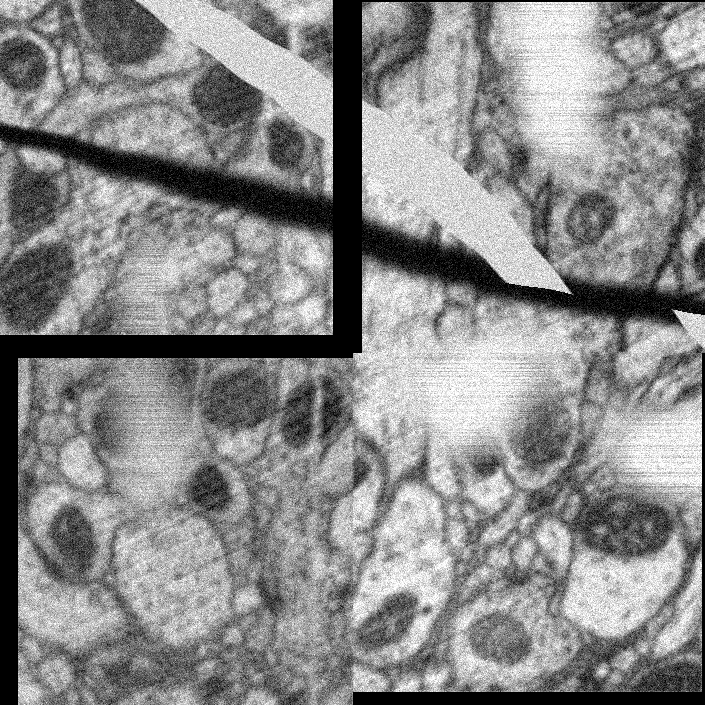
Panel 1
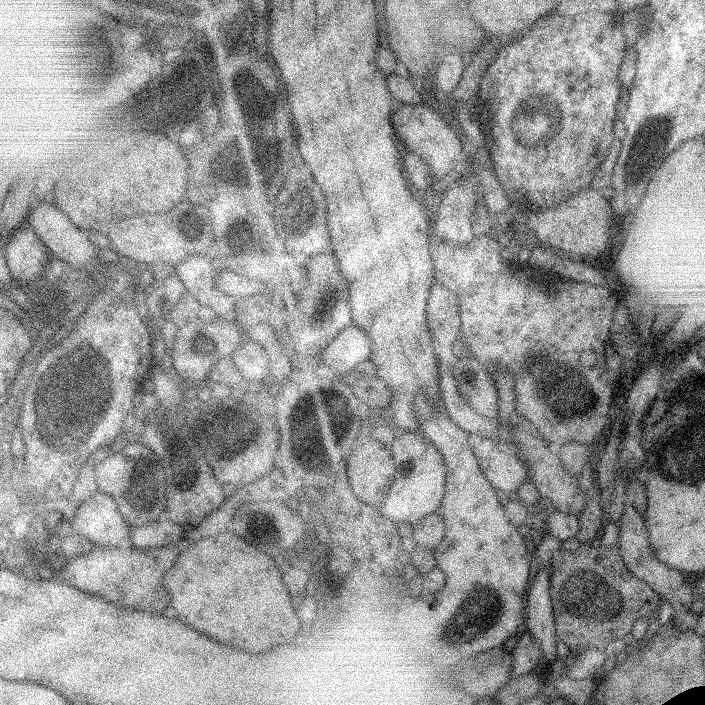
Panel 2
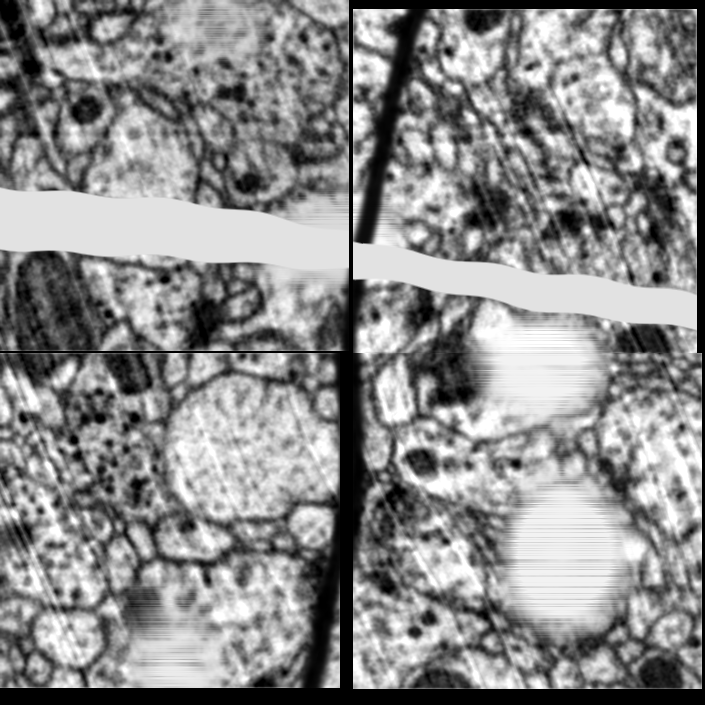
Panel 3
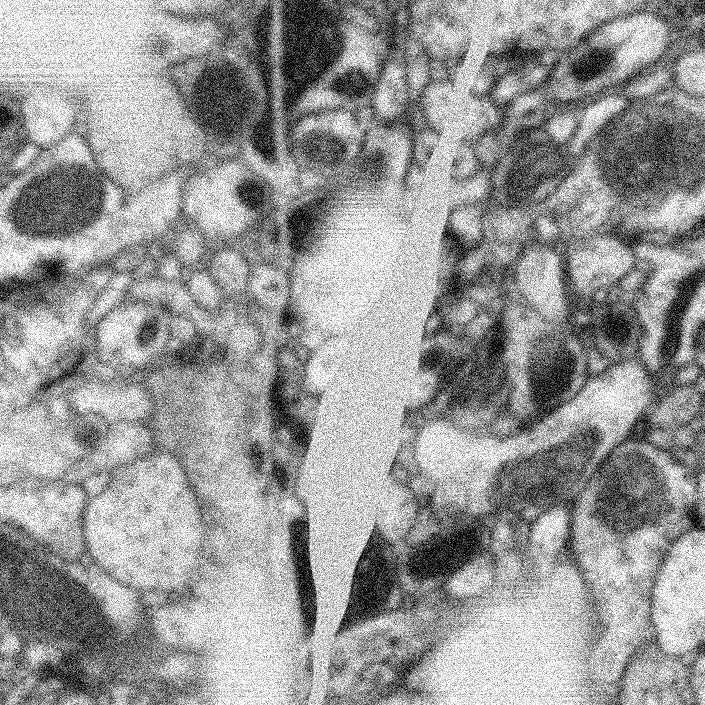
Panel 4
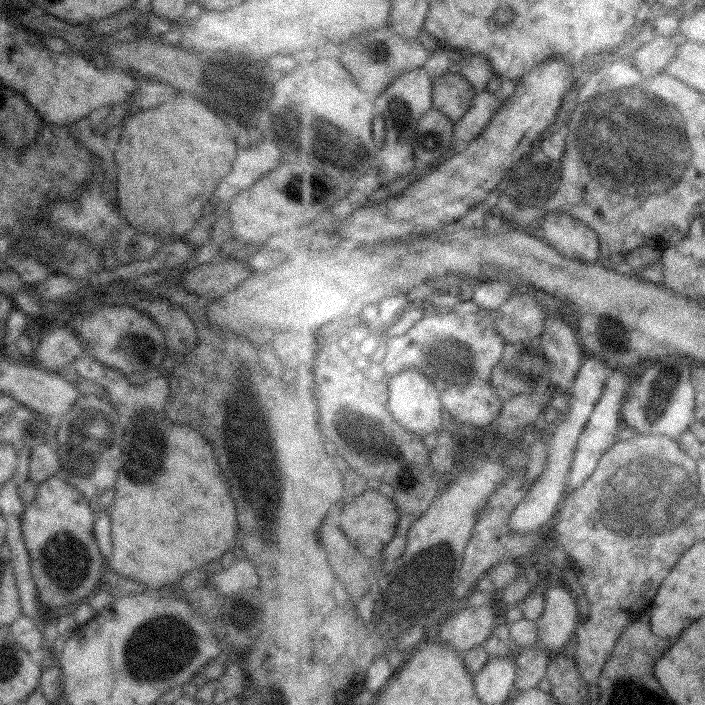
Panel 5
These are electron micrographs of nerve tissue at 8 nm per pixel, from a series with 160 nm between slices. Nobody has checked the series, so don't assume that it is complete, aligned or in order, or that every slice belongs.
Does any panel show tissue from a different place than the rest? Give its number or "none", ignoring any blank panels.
3

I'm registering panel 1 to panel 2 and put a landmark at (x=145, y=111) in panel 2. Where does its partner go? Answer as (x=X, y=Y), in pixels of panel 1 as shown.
(x=182, y=89)

